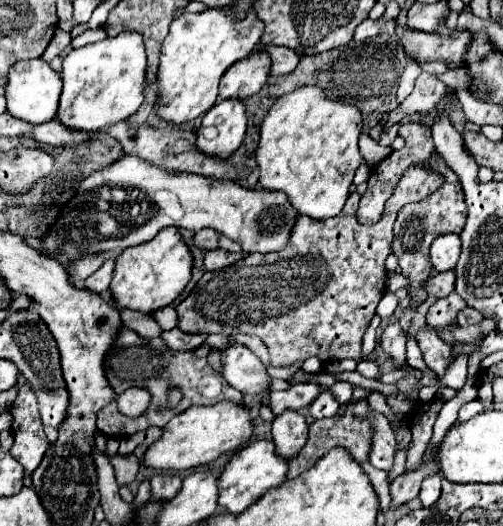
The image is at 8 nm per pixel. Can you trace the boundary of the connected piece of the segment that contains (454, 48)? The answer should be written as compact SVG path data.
M397 27L397 33L401 35L403 47L409 57L413 57L417 63L425 61L449 61L449 63L463 63L463 53L469 45L469 33L463 31L457 39L441 37L435 33L415 33L407 27Z

